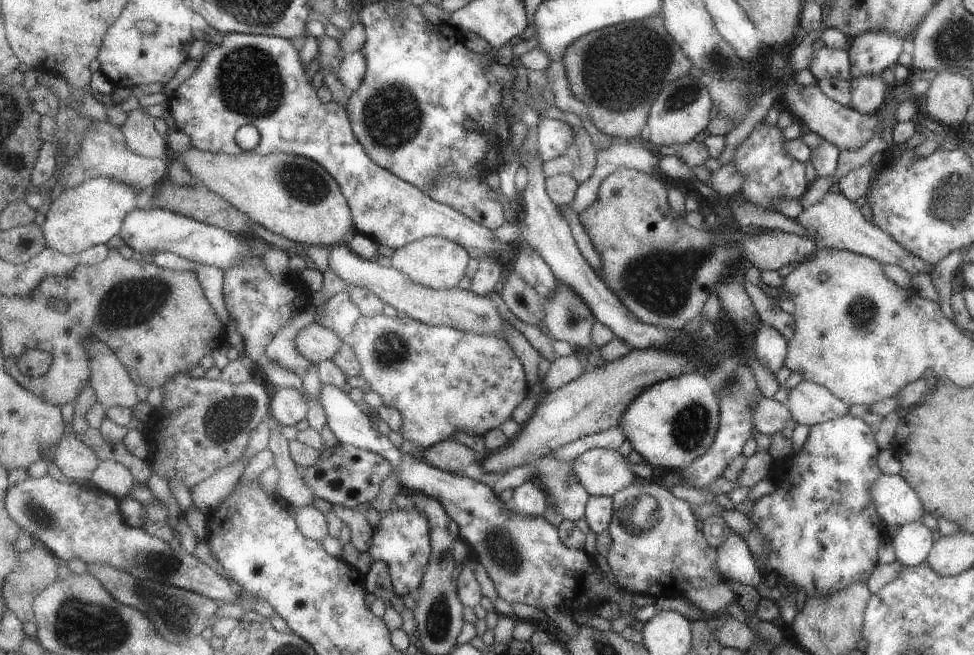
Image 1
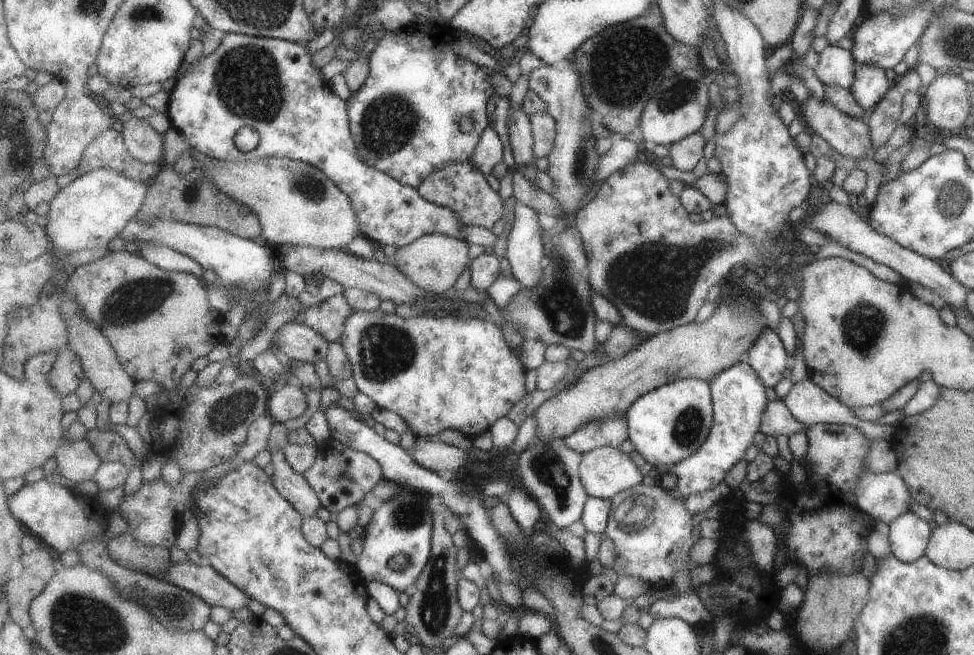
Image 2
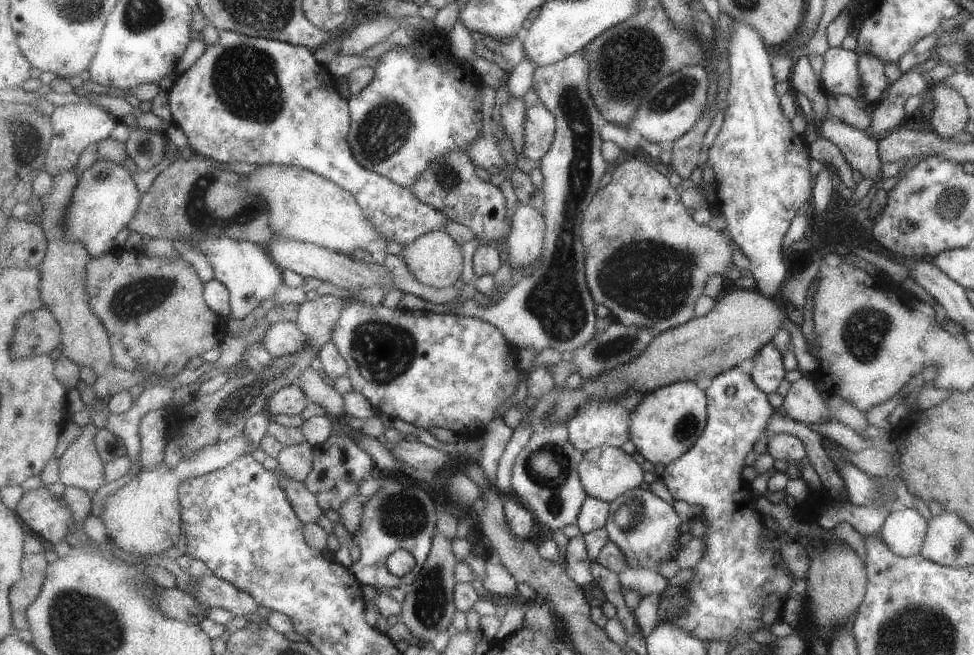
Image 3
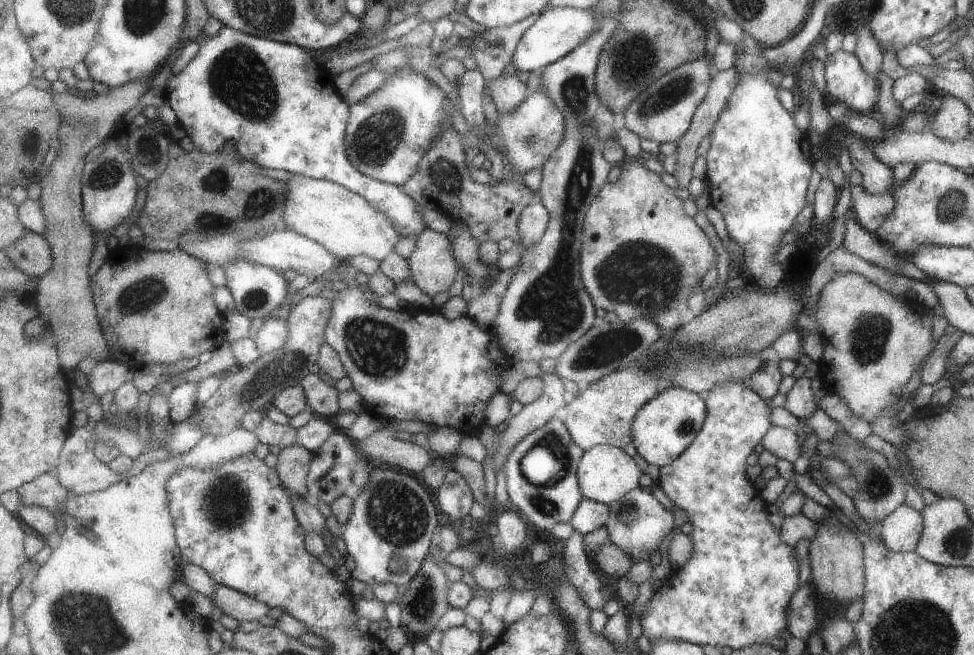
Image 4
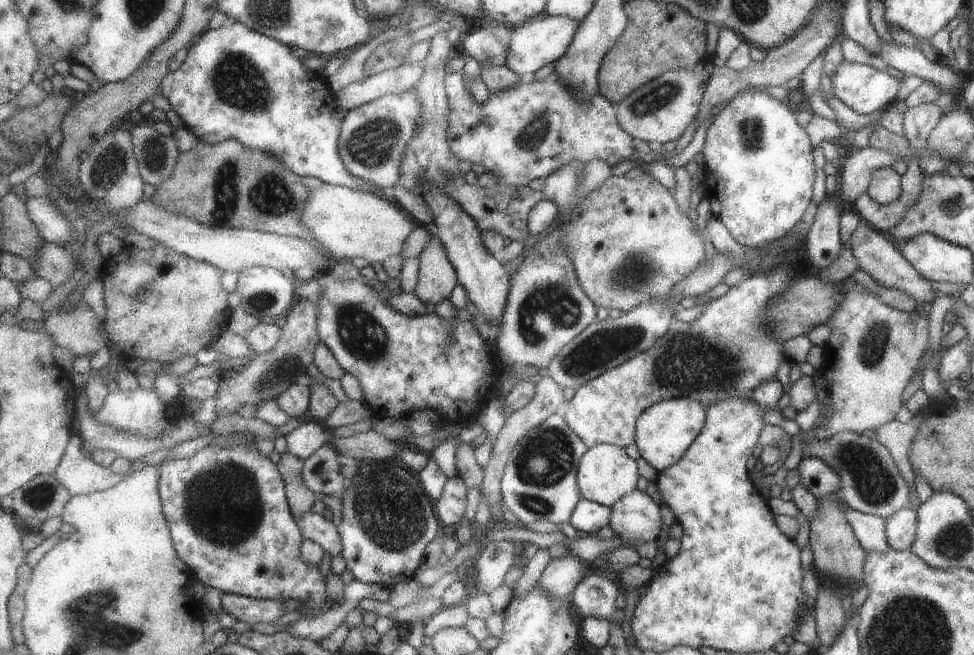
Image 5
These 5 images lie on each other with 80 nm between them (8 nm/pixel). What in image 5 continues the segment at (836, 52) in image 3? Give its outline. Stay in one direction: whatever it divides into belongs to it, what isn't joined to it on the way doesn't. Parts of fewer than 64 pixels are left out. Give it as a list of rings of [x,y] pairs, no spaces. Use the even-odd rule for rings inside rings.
[[[841,59],[828,78],[832,96],[841,100],[847,108],[857,112],[871,112],[874,110],[885,110],[896,101],[897,87],[900,85],[902,75],[888,70],[887,68],[876,69],[875,67],[850,63]]]

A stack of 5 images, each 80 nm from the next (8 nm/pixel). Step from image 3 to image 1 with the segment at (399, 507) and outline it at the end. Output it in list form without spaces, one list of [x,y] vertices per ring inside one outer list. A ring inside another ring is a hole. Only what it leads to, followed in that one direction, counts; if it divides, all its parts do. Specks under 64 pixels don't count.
[[[417,504],[414,509],[407,510],[391,506],[388,511],[381,513],[367,554],[370,564],[383,561],[389,565],[390,577],[397,596],[409,594],[415,588],[420,588],[424,582],[425,571],[433,554],[431,534],[430,522],[421,504]]]

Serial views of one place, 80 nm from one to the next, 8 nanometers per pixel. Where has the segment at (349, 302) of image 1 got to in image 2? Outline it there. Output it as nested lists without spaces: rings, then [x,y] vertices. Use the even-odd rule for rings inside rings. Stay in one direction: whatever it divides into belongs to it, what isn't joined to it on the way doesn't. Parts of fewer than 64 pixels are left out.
[[[337,293],[322,303],[304,308],[303,324],[315,327],[327,340],[334,343],[343,338],[347,319],[354,310],[344,293]]]

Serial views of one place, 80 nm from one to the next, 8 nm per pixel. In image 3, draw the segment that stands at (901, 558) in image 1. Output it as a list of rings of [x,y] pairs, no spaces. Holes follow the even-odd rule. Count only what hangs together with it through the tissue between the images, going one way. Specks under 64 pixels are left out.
[[[905,508],[891,511],[880,526],[884,545],[897,556],[910,557],[919,552],[927,523],[916,510]]]

